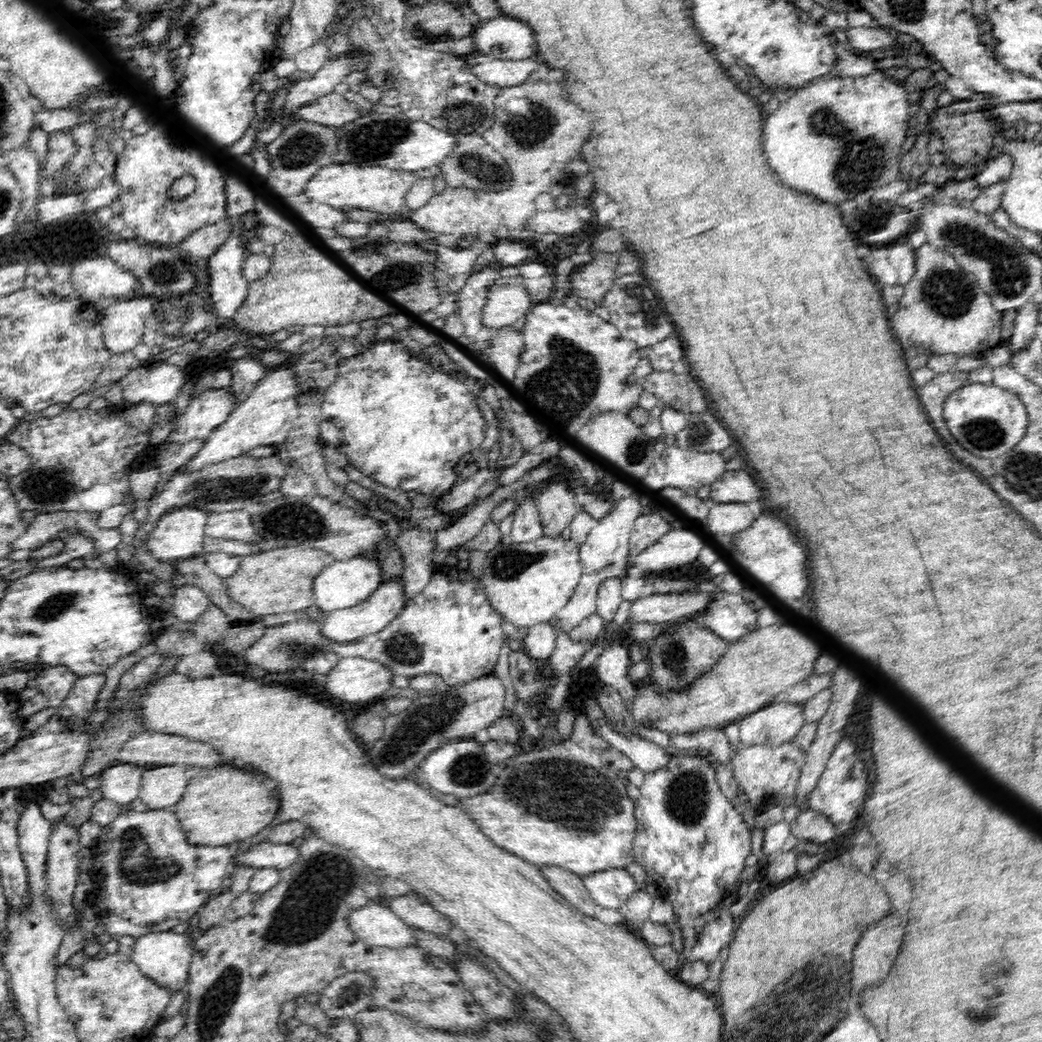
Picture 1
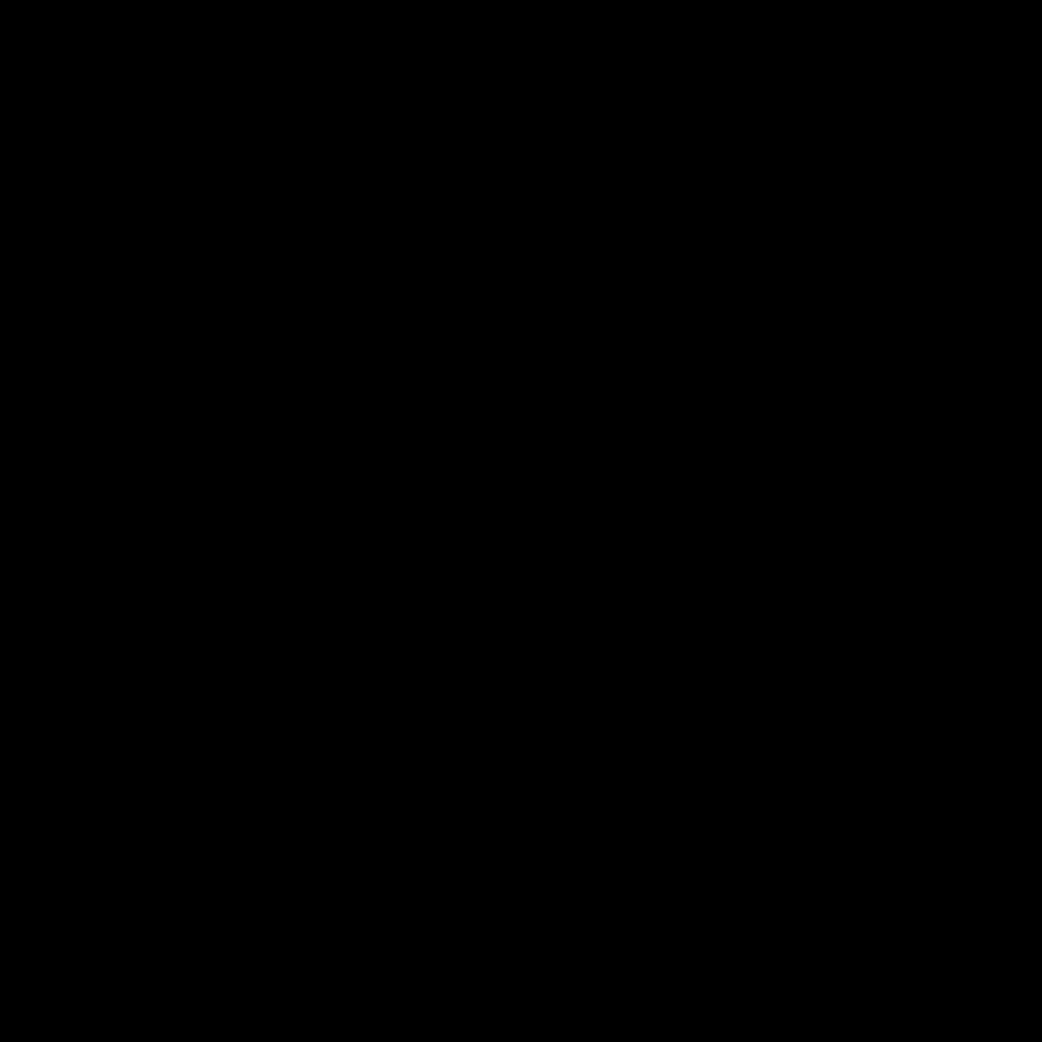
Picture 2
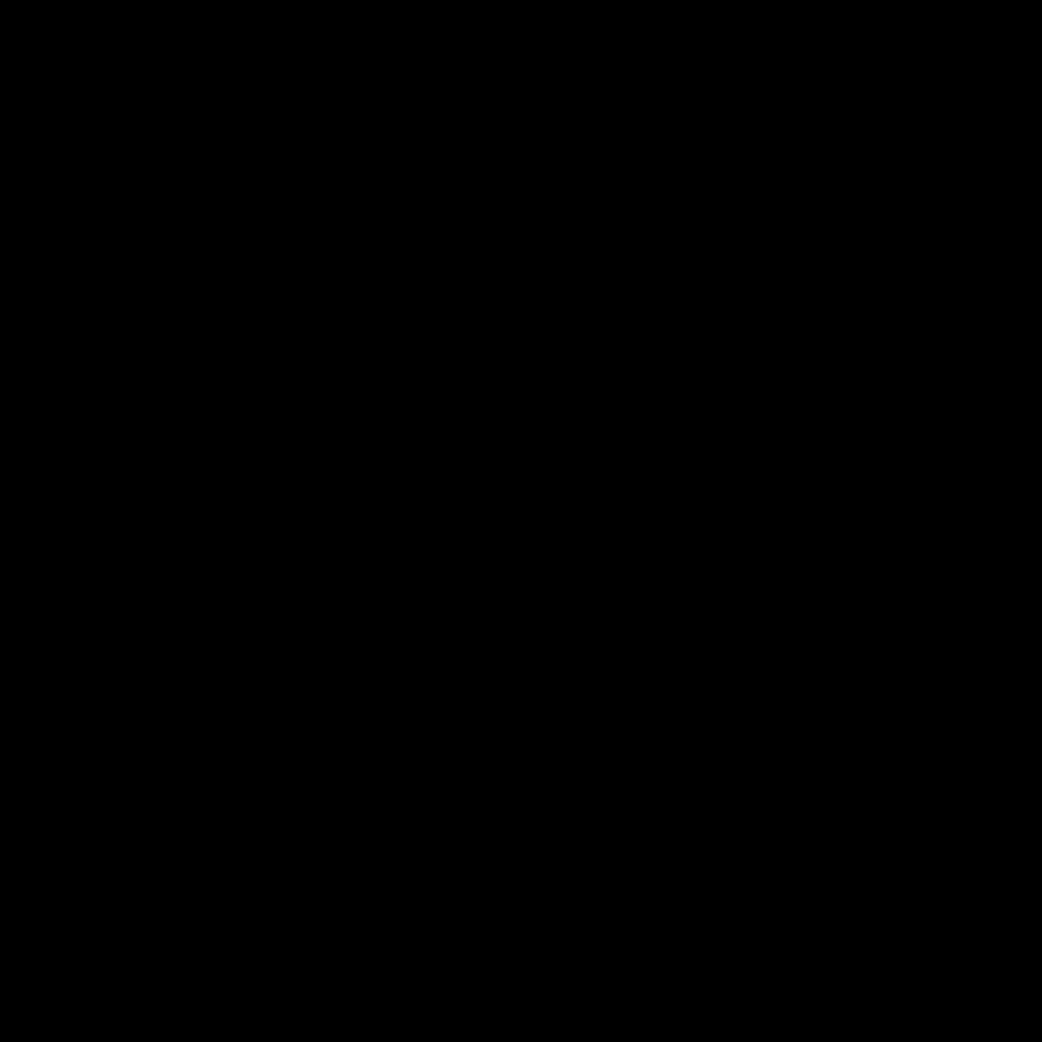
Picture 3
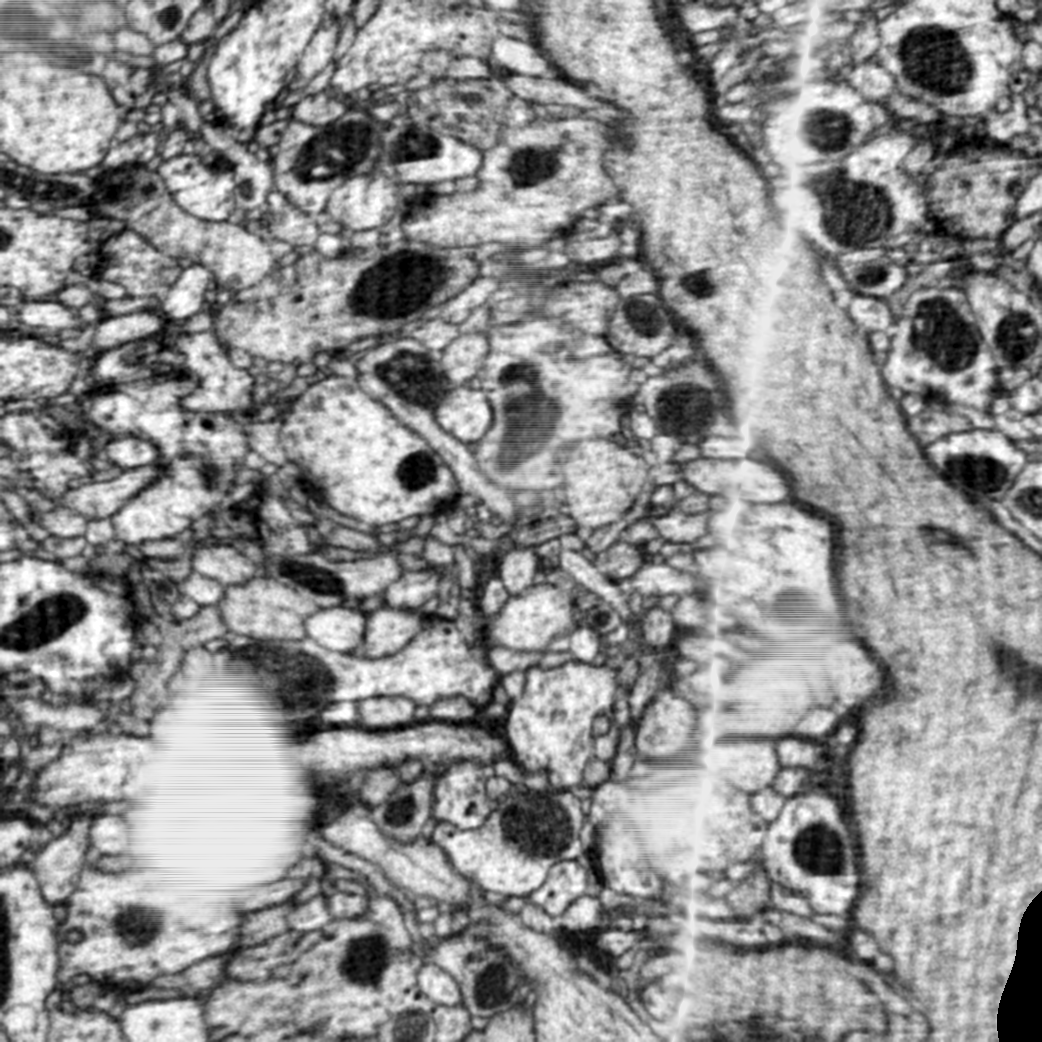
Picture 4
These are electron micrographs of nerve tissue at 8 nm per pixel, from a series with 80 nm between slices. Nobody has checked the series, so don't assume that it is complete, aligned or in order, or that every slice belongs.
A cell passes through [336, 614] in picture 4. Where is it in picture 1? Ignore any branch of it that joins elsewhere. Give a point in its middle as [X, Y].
[346, 583]

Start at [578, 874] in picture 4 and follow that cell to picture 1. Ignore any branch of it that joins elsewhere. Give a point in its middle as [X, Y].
[609, 891]

